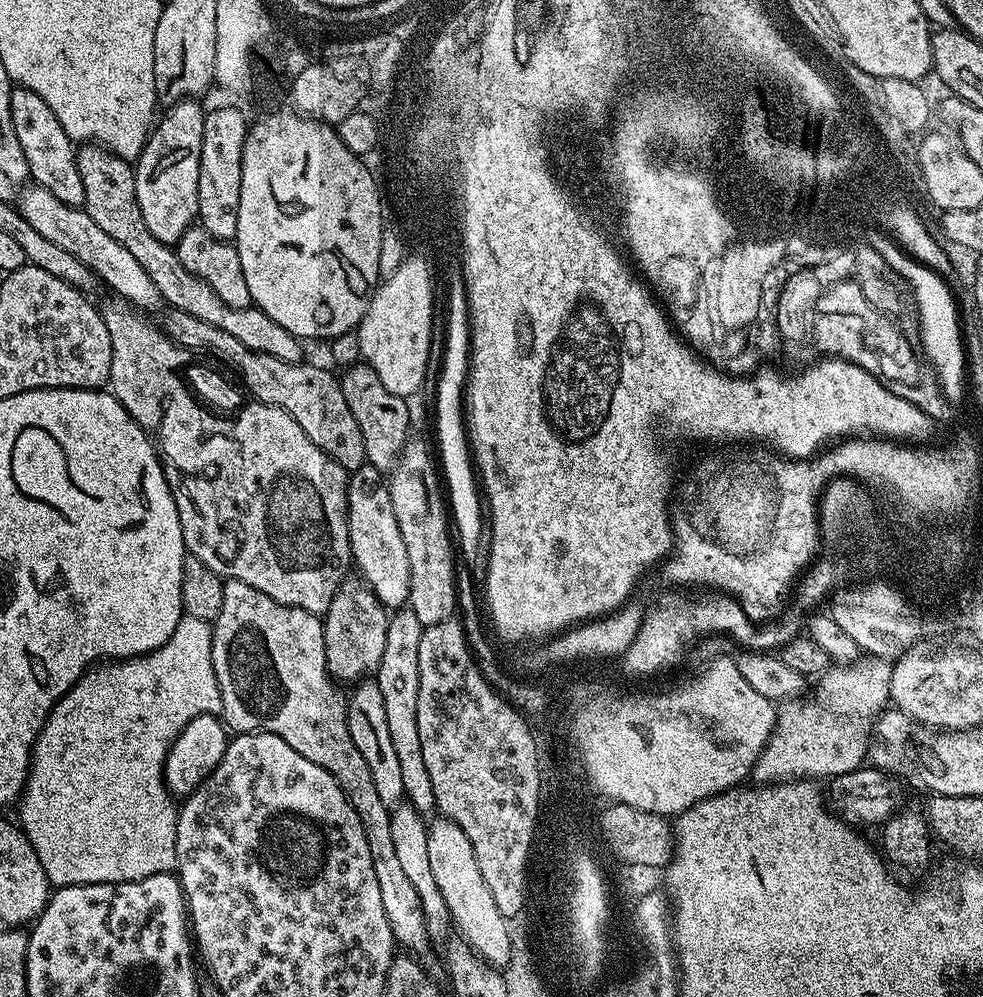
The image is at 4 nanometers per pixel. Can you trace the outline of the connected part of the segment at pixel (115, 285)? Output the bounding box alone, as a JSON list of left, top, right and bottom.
[18,182,161,310]

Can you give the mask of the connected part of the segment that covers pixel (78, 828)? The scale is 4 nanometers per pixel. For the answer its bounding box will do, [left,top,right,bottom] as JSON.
[18,615,223,888]

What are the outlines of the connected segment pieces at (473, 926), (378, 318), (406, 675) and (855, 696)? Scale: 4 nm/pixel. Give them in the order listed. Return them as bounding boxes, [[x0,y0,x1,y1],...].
[[426,818,514,969],[358,258,434,398],[374,609,437,818],[750,654,891,786]]

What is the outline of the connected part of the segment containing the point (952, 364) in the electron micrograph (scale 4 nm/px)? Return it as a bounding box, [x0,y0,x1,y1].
[891,262,966,392]

